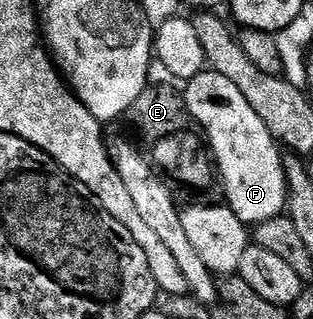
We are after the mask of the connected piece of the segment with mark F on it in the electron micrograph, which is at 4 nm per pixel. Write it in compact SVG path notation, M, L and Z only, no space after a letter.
M203 71L191 79L184 92L184 98L186 112L192 116L197 128L201 130L208 142L221 188L222 185L226 188L224 201L229 209L248 227L279 216L287 208L284 155L278 142L268 131L268 127L264 127L264 119L260 119L260 115L256 115L256 111L252 111L248 99L244 99L244 95L240 95L240 90L229 79L224 79L224 75L213 71Z

